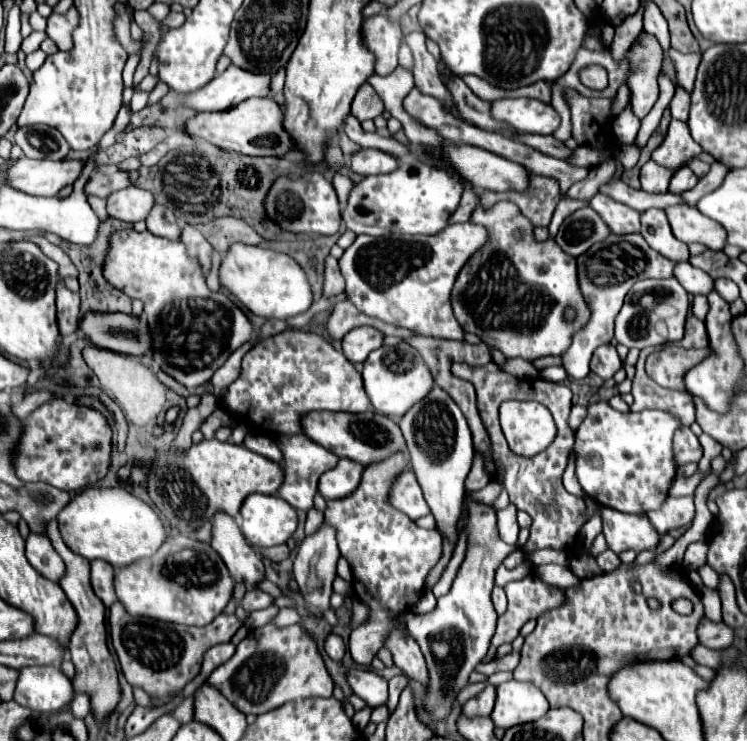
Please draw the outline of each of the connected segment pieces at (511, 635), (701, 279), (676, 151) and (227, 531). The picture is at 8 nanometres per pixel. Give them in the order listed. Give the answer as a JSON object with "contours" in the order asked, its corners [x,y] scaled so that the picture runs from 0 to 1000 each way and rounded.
{"contours":[[[[719,776],[679,787],[676,800],[681,822],[665,835],[665,852],[657,862],[660,873],[687,865],[708,835],[719,835],[727,825],[754,814],[754,798],[735,798],[735,789],[719,781]]],[[[909,352],[909,355],[904,358],[901,371],[904,371],[906,379],[917,387],[917,393],[925,395],[925,398],[936,398],[936,395],[938,395],[938,398],[946,398],[946,395],[954,390],[954,377],[952,377],[944,366],[928,360],[928,358],[920,355],[920,352]]],[[[898,163],[890,190],[871,206],[871,215],[896,228],[909,228],[922,217],[922,212],[933,212],[941,201],[925,185],[920,166]]],[[[293,690],[290,695],[285,695],[282,709],[285,709],[282,738],[301,757],[309,779],[315,784],[325,784],[336,789],[347,787],[355,776],[352,757],[347,746],[336,735],[331,735],[315,698]]]]}

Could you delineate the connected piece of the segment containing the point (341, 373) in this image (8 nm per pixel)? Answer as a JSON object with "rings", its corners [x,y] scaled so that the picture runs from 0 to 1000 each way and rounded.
{"rings":[[[387,444],[382,449],[373,449],[373,452],[365,452],[365,455],[357,455],[352,457],[349,463],[344,463],[328,482],[325,482],[325,498],[323,498],[323,506],[307,520],[304,530],[296,538],[296,549],[304,552],[307,557],[312,557],[317,563],[317,568],[333,574],[333,579],[339,582],[347,582],[352,579],[352,584],[360,584],[360,587],[403,587],[406,584],[406,574],[403,574],[403,565],[406,560],[416,557],[416,555],[465,555],[465,557],[486,557],[497,549],[494,538],[489,536],[489,525],[486,525],[486,511],[483,511],[483,503],[475,501],[475,495],[459,482],[456,474],[451,474],[440,460],[435,460],[430,452],[424,449],[408,449],[408,447],[398,447],[398,444]]]}

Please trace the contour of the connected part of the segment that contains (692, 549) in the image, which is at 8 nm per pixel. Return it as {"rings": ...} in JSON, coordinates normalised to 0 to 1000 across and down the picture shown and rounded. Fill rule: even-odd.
{"rings":[[[933,730],[933,733],[925,733],[917,744],[917,765],[922,768],[936,768],[938,762],[944,762],[944,749],[946,749],[946,730]]]}

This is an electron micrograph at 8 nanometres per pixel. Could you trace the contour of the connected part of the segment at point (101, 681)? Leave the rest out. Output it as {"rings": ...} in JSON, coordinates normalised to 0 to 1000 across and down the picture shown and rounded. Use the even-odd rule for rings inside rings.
{"rings":[[[68,700],[66,706],[60,706],[60,722],[66,725],[68,735],[79,744],[84,760],[87,760],[87,776],[79,781],[82,795],[87,798],[90,808],[95,811],[95,816],[103,825],[106,841],[103,849],[98,852],[95,862],[92,862],[92,881],[95,889],[100,895],[103,911],[98,916],[98,927],[100,933],[114,933],[122,938],[122,957],[127,960],[130,970],[138,970],[141,965],[146,965],[151,960],[151,954],[159,946],[162,930],[159,930],[159,919],[157,919],[157,903],[154,903],[154,892],[143,876],[143,849],[141,849],[141,816],[135,814],[135,808],[124,800],[122,787],[119,787],[119,757],[114,752],[100,749],[87,730],[82,727],[79,719],[79,706],[76,700]]]}

